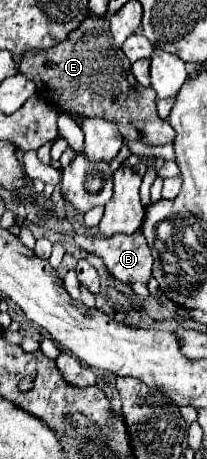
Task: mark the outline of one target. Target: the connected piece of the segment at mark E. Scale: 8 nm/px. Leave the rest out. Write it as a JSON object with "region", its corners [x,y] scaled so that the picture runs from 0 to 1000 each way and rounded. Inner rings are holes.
{"region":[[[420,35],[304,92],[237,109],[121,113],[92,153],[130,174],[159,174],[179,200],[314,244],[382,253],[488,253],[546,261],[604,305],[681,305],[700,314],[826,309],[836,279],[778,261],[749,235],[739,192],[662,183],[623,131],[556,100],[507,35]]]}

